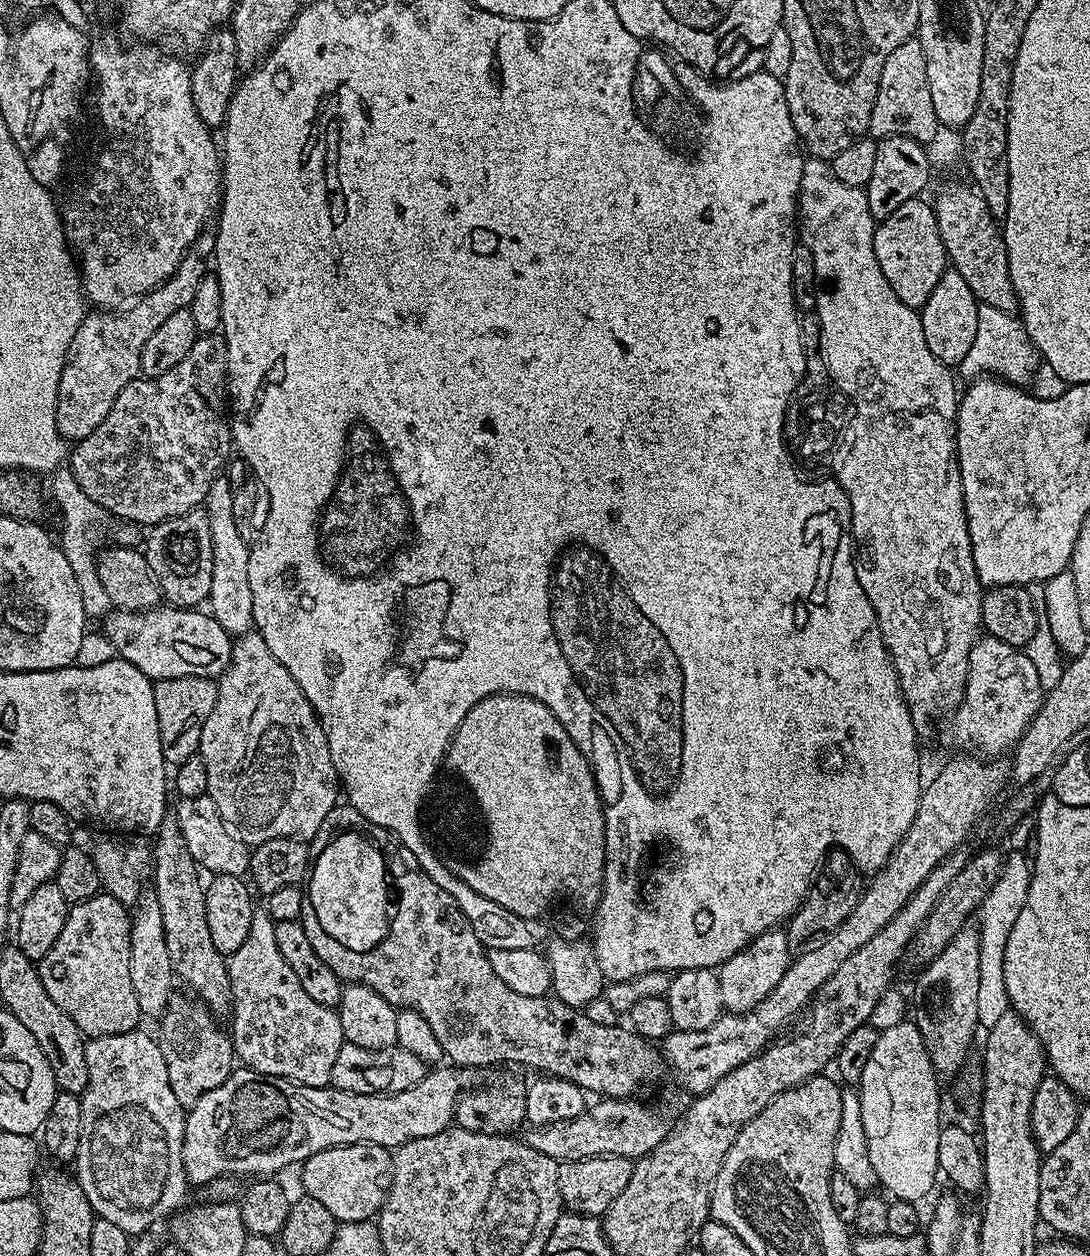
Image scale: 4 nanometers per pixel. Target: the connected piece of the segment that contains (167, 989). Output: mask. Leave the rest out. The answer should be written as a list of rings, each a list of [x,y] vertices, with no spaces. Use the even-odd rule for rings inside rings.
[[[145,894],[135,905],[130,934],[130,979],[134,985],[134,995],[138,997],[141,1017],[159,1018],[163,1016],[174,995],[174,973],[170,962],[170,950],[166,950],[166,926],[162,926],[162,906],[154,894]]]

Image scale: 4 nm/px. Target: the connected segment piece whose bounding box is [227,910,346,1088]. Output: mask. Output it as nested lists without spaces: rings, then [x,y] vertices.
[[[253,911],[246,942],[227,957],[232,991],[232,1048],[243,1067],[306,1086],[326,1088],[332,1083],[334,1058],[338,1058],[338,1050],[346,1042],[340,1014],[336,1008],[314,1002],[302,990],[294,970],[290,970],[286,958],[278,951],[275,929],[276,921],[267,911]]]

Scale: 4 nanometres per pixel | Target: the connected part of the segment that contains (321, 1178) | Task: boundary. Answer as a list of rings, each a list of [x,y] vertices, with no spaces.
[[[343,1144],[305,1160],[299,1169],[307,1199],[322,1202],[338,1222],[368,1222],[379,1213],[392,1174],[393,1153],[377,1144]]]

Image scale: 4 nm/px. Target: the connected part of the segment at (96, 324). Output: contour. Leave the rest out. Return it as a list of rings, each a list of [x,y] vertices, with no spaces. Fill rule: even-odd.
[[[205,230],[193,242],[188,255],[182,258],[178,270],[165,284],[158,285],[153,292],[139,297],[123,310],[92,310],[85,315],[70,341],[70,350],[62,366],[62,378],[58,382],[60,401],[56,407],[56,421],[65,440],[80,441],[102,425],[118,394],[131,380],[141,375],[142,346],[146,346],[150,334],[154,334],[154,330],[158,330],[158,326],[162,326],[174,310],[189,307],[198,284],[210,268],[209,261],[207,264],[204,259],[207,256],[209,259],[215,250],[215,231]]]

